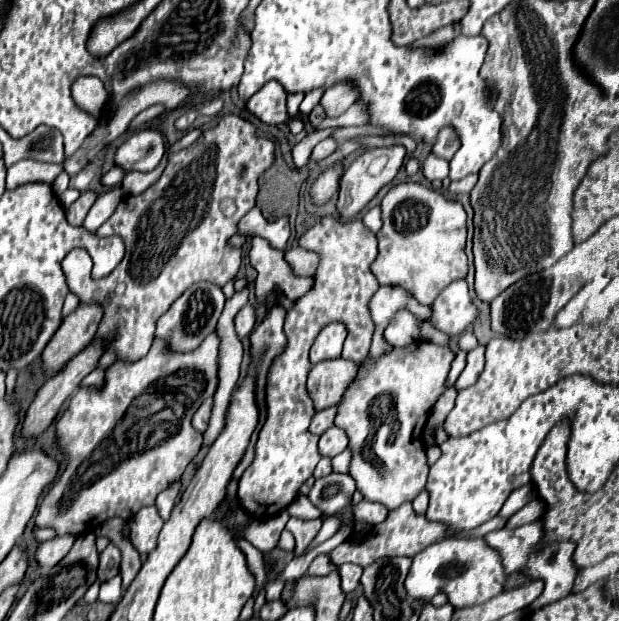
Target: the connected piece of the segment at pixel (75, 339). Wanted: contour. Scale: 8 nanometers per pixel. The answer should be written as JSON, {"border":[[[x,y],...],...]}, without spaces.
{"border":[[[79,302],[79,306],[63,318],[53,340],[45,346],[43,370],[47,374],[59,372],[65,362],[69,362],[69,358],[81,352],[95,338],[101,318],[103,308],[99,304]]]}

